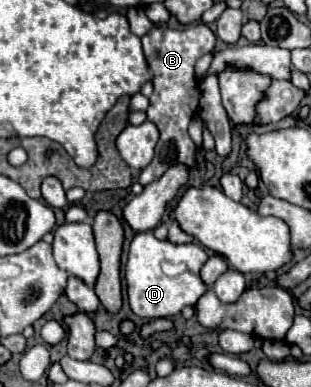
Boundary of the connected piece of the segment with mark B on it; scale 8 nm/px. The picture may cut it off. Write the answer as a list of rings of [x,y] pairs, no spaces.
[[[192,24],[184,30],[152,26],[142,36],[142,48],[144,48],[144,56],[148,62],[148,72],[152,74],[150,82],[154,86],[146,114],[148,114],[148,120],[154,122],[160,130],[156,154],[138,178],[138,182],[142,186],[156,182],[168,168],[172,168],[176,164],[184,164],[190,170],[198,170],[196,144],[188,136],[188,124],[190,124],[192,116],[198,112],[198,100],[200,100],[198,82],[194,78],[194,64],[200,56],[208,54],[214,48],[214,44],[216,44],[216,36],[204,24]]]

